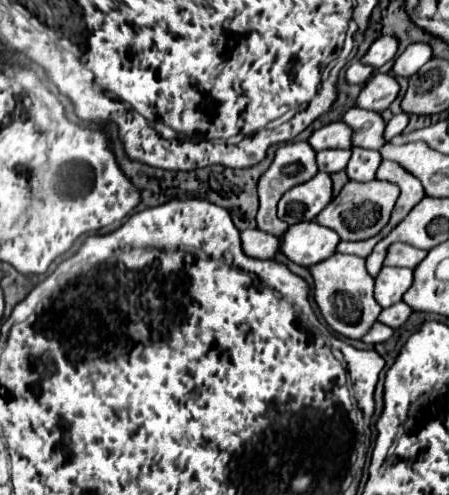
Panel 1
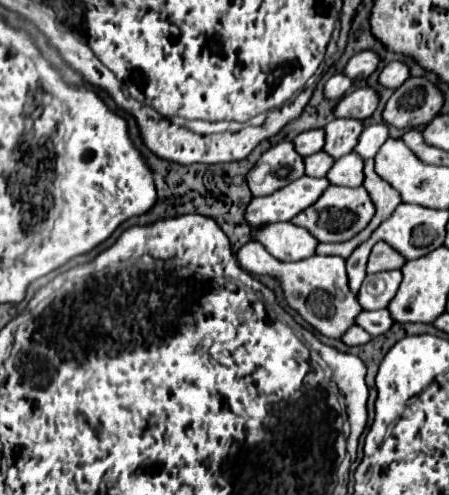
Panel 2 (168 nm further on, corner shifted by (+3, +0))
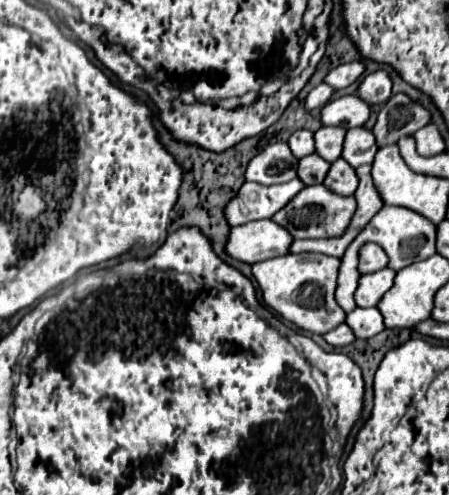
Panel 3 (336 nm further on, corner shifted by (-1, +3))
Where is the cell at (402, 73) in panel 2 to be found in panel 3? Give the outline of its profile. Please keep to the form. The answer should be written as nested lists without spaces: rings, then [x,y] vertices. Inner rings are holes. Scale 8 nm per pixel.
[[[384,69],[366,75],[358,89],[358,95],[370,105],[384,103],[390,97],[390,93],[392,93],[392,79],[390,79],[390,73]]]

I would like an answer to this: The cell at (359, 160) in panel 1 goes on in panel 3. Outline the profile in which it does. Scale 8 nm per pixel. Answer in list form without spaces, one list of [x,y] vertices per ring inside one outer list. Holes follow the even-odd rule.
[[[340,157],[332,163],[332,167],[324,179],[324,185],[340,195],[352,195],[358,189],[356,169],[352,169],[352,165],[348,165],[348,161],[344,161]]]

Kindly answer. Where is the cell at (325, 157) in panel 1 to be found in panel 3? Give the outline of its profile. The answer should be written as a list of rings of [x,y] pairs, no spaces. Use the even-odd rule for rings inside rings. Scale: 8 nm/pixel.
[[[312,153],[304,159],[300,159],[300,165],[298,165],[298,177],[306,183],[306,185],[316,185],[316,183],[322,183],[326,173],[330,169],[330,163],[324,161],[318,153]]]

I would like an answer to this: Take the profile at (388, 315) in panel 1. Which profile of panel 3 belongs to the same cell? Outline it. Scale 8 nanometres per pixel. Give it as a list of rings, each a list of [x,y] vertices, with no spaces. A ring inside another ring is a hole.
[[[376,307],[354,309],[352,313],[346,315],[346,323],[352,327],[352,331],[358,339],[370,339],[386,329],[384,317],[380,317],[380,311]]]

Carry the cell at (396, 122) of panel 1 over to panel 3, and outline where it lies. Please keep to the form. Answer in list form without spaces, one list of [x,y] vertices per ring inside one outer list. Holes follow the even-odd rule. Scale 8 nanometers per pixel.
[[[366,127],[348,129],[342,157],[344,157],[352,167],[360,167],[360,165],[372,163],[376,151],[378,151],[378,147],[376,147],[376,137],[372,137],[372,131],[370,131],[370,129],[366,129]]]

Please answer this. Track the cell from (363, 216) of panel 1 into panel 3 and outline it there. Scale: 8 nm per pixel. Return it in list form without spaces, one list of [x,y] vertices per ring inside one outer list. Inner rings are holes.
[[[312,185],[302,189],[284,209],[280,209],[272,219],[288,229],[296,239],[316,239],[316,237],[340,237],[344,229],[348,229],[348,221],[352,221],[352,213],[356,213],[354,195],[338,197],[326,185]]]

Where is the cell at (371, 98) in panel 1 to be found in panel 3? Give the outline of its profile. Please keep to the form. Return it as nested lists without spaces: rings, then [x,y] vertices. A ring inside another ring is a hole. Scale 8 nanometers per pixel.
[[[344,95],[340,99],[332,99],[322,109],[322,125],[346,125],[360,127],[370,117],[370,105],[364,103],[356,95]]]

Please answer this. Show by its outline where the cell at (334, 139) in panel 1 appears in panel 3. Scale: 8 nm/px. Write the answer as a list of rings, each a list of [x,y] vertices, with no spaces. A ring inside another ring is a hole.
[[[306,129],[296,131],[296,133],[292,133],[292,137],[288,139],[288,145],[290,145],[292,153],[294,153],[298,159],[302,159],[302,157],[306,157],[306,155],[310,155],[310,153],[314,151],[314,133],[312,133],[312,131],[306,131]]]

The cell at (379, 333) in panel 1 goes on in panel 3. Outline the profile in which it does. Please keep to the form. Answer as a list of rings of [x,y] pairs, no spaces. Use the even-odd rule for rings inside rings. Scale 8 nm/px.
[[[342,323],[342,325],[338,325],[336,329],[332,329],[330,333],[326,333],[324,339],[326,339],[330,345],[334,345],[334,347],[344,347],[344,345],[354,343],[354,341],[356,341],[356,335],[352,333],[352,329],[350,329],[346,323]]]

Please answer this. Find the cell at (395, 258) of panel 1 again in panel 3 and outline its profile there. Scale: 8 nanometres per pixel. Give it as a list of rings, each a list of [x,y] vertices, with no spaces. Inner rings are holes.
[[[366,243],[360,249],[360,273],[372,273],[378,269],[388,267],[388,255],[376,245],[376,243]]]

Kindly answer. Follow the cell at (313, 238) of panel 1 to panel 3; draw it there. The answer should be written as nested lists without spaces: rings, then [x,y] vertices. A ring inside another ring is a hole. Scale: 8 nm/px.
[[[252,221],[230,229],[226,251],[238,261],[256,263],[290,253],[292,239],[294,237],[274,221]]]

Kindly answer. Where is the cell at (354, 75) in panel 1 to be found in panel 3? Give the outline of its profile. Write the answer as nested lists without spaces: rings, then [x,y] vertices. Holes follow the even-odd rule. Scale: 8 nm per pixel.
[[[320,83],[318,87],[314,87],[310,91],[310,95],[306,97],[306,109],[316,109],[316,107],[324,107],[330,97],[334,95],[334,89],[328,83]]]

